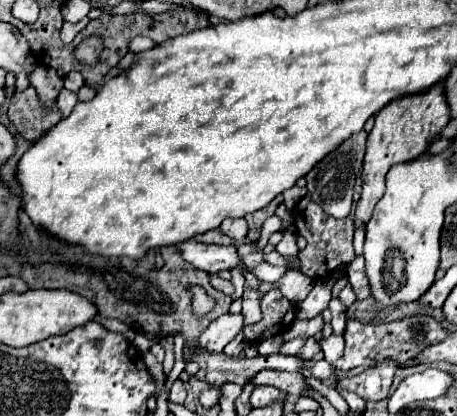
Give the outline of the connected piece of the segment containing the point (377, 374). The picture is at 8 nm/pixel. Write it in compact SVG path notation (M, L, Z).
M381 364L373 370L365 370L355 378L343 378L337 382L337 388L343 392L353 392L363 400L385 400L391 394L391 382L397 366Z

